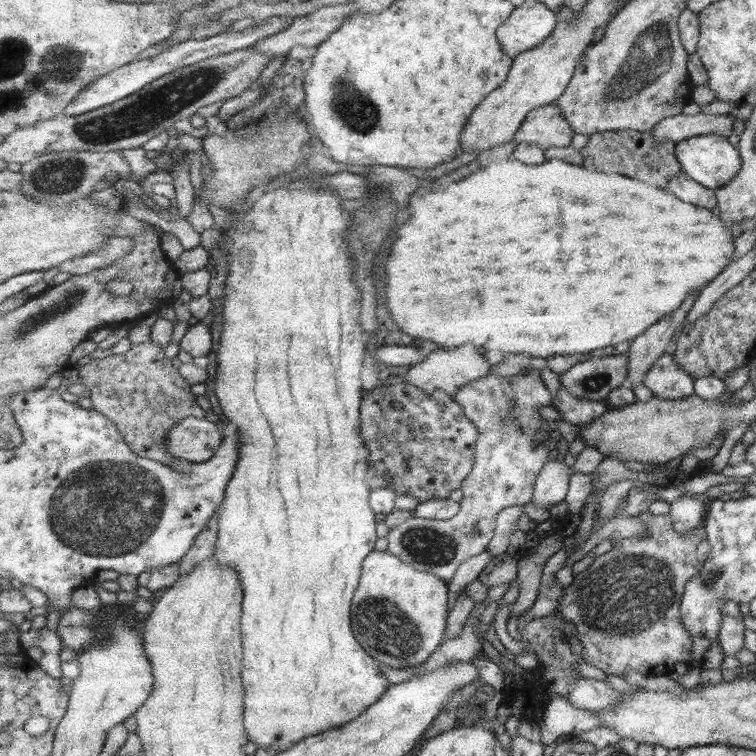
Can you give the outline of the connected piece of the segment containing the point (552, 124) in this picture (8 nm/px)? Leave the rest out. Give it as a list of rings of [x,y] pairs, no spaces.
[[[557,103],[532,110],[515,136],[518,142],[538,144],[544,150],[570,146],[575,130]]]

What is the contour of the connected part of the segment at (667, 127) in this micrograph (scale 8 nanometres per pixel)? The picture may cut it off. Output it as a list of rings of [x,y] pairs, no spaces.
[[[683,113],[671,116],[660,121],[649,133],[660,142],[680,142],[687,138],[718,133],[729,136],[732,133],[736,117],[732,115],[708,115],[699,113],[686,115]]]

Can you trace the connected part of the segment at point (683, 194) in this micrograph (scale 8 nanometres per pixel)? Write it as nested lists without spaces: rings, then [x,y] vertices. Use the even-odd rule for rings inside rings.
[[[684,171],[672,176],[667,190],[674,193],[680,200],[684,200],[684,202],[692,202],[696,206],[704,206],[704,208],[716,211],[717,202],[714,190],[701,186],[692,178],[689,178]]]

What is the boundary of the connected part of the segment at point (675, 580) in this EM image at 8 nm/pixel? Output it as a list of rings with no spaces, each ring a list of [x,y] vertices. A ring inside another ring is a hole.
[[[642,510],[641,514],[636,516],[636,518],[640,518],[647,525],[646,536],[632,536],[632,538],[615,540],[614,546],[612,546],[610,552],[597,558],[596,562],[594,562],[590,568],[583,570],[582,572],[577,571],[573,583],[565,589],[565,595],[557,610],[554,612],[556,618],[566,618],[580,630],[579,637],[583,639],[584,646],[587,647],[587,652],[585,652],[587,654],[587,663],[600,668],[609,675],[614,674],[622,678],[626,678],[628,671],[643,671],[644,674],[649,675],[667,675],[674,672],[674,666],[678,661],[682,661],[690,666],[692,655],[692,638],[682,622],[680,607],[686,583],[688,583],[694,575],[698,574],[700,567],[702,566],[702,561],[698,559],[698,555],[696,554],[696,546],[698,546],[701,540],[707,539],[707,534],[703,529],[694,529],[691,532],[686,531],[685,533],[678,533],[673,527],[669,514],[653,516],[649,513],[650,512],[647,512],[646,510]]]

